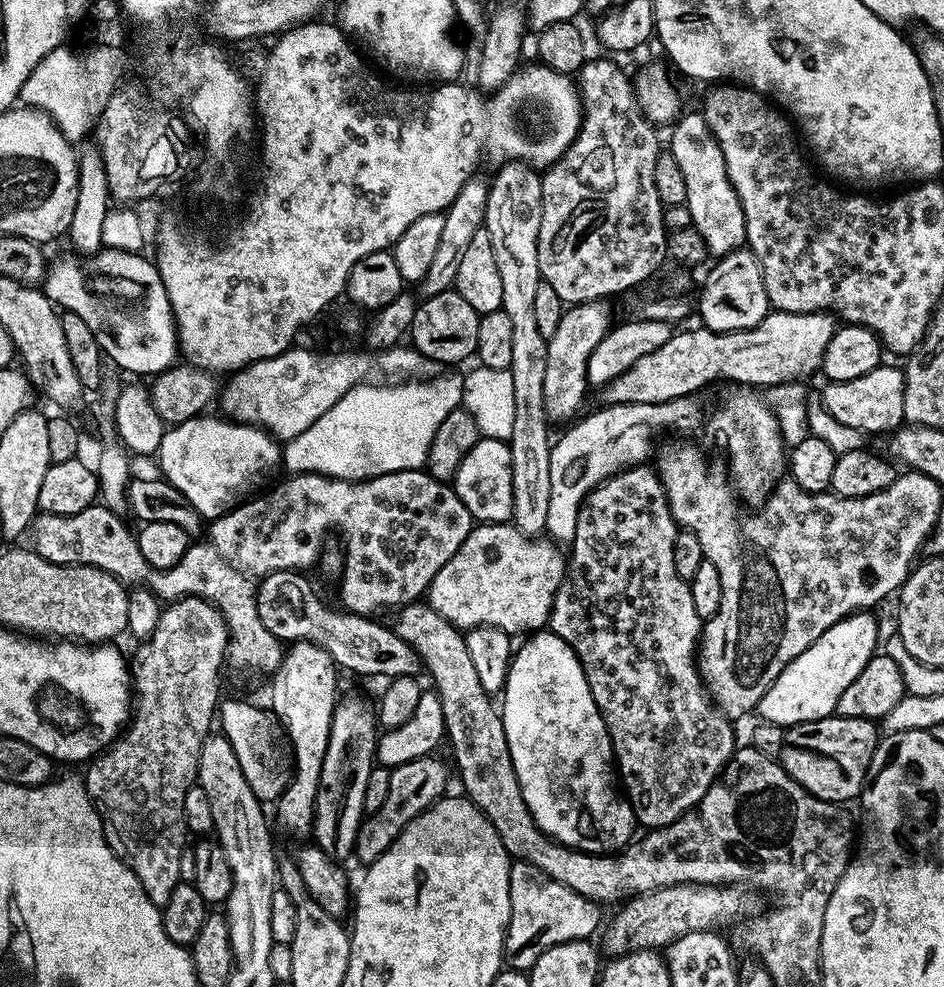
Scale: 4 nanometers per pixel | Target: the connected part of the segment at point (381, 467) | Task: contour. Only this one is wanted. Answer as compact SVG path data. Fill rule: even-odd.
M476 366L464 378L462 400L459 378L447 374L415 382L392 382L384 387L388 388L365 382L351 388L310 430L283 445L283 467L288 467L292 474L319 472L321 476L353 482L383 472L423 469L442 418L461 404L474 418L483 437L506 442L513 433L514 386L509 373Z

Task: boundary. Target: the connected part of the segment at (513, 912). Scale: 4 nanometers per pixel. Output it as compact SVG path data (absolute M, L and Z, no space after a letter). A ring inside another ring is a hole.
M525 860L515 861L510 870L510 922L504 932L504 964L517 970L531 970L546 950L562 942L595 937L601 927L600 908L597 901L582 898L570 886L562 886L550 874L542 874L538 866L530 866Z

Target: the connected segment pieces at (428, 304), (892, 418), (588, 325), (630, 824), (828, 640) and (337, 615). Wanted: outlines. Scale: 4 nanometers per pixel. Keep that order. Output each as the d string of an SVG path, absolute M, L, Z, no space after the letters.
M455 290L421 299L417 303L414 322L412 323L411 347L419 350L426 358L438 361L441 366L460 364L463 360L468 359L471 361L475 357L478 346L478 322L480 318L481 313L476 312L474 306L470 306L470 302L466 302L466 298L462 298L462 294L458 294Z
M888 362L881 363L879 368L862 374L862 378L850 378L850 382L825 383L824 408L844 428L853 428L856 432L884 432L891 434L905 423L904 418L904 373L899 367L891 368Z
M604 300L571 305L562 314L562 322L558 322L554 338L547 340L546 379L542 385L542 398L545 399L549 421L568 419L571 421L577 415L575 412L584 404L584 395L590 391L588 382L590 354L594 354L594 346L598 346L598 342L606 338L609 328L614 324L612 312L606 305Z
M550 630L529 635L522 650L513 655L502 699L510 758L514 762L518 786L522 786L522 798L526 798L530 814L534 814L534 822L538 822L547 836L565 844L567 848L597 854L623 849L633 839L632 831L638 828L637 819L631 804L617 787L618 769L612 755L612 739L594 702L594 694L590 694L586 674L571 646Z
M868 610L853 612L844 620L840 620L830 630L826 630L798 658L791 660L774 678L774 682L762 694L758 705L759 719L769 724L791 726L821 720L835 713L838 698L842 698L842 690L862 674L866 662L877 655L876 639L880 636L880 628L876 625L873 613Z
M296 570L286 572L271 572L269 576L259 581L256 590L256 605L258 618L262 618L262 626L270 630L275 640L285 643L295 643L297 640L309 640L312 644L327 650L339 669L344 669L362 676L386 676L391 680L397 676L416 676L423 671L423 661L416 651L404 639L398 638L391 627L384 627L378 620L371 617L358 616L343 611L334 611L324 606L317 598L311 584Z

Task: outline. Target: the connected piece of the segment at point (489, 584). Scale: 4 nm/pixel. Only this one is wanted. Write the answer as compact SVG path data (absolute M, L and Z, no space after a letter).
M511 522L477 523L466 542L458 546L458 554L454 554L454 558L450 558L450 562L438 570L426 593L426 603L461 630L485 627L500 628L507 633L535 633L549 623L556 591L564 581L566 556L559 551L563 552L551 539L522 534Z

